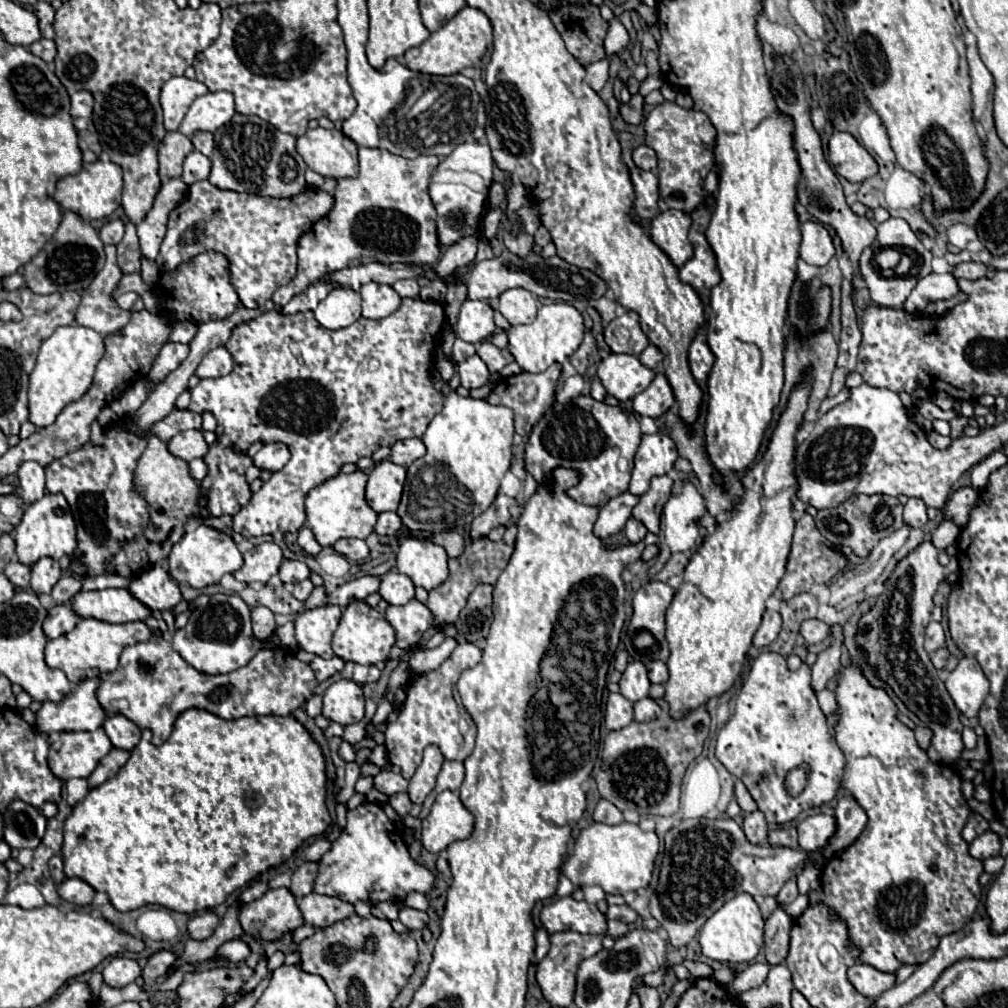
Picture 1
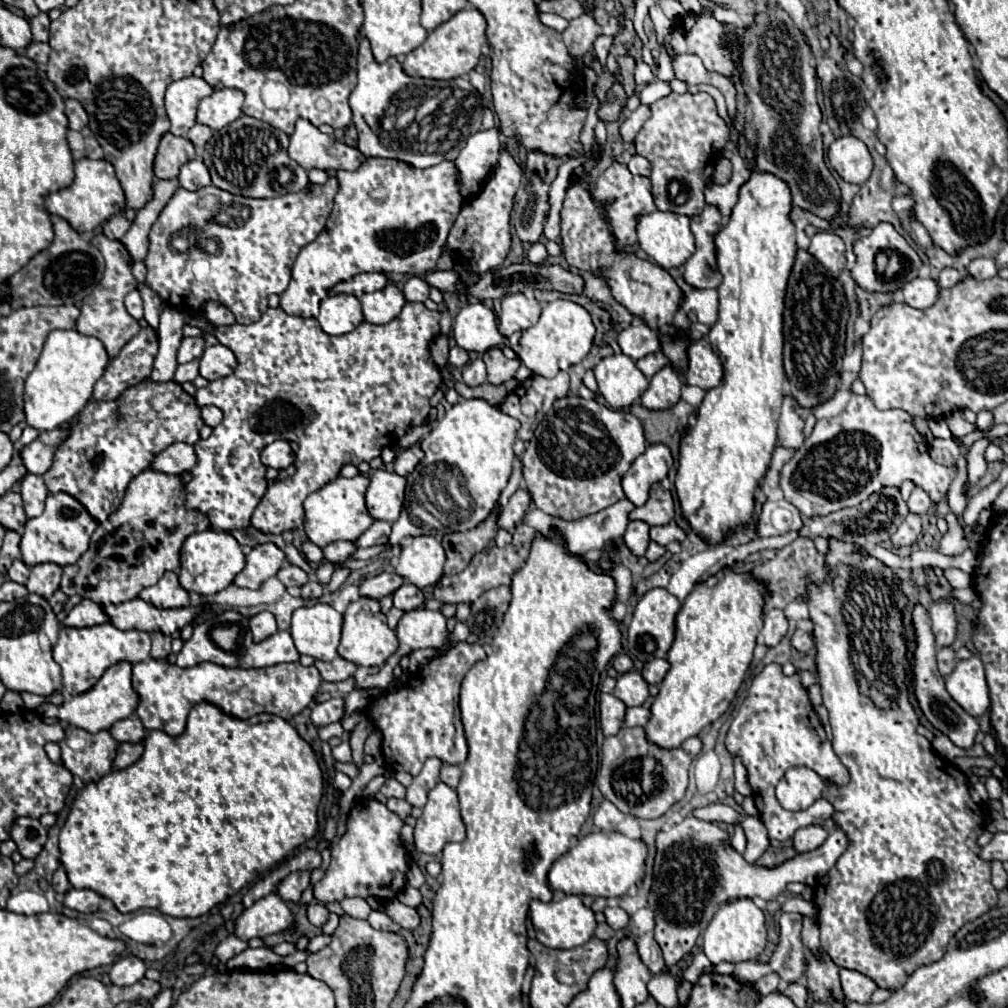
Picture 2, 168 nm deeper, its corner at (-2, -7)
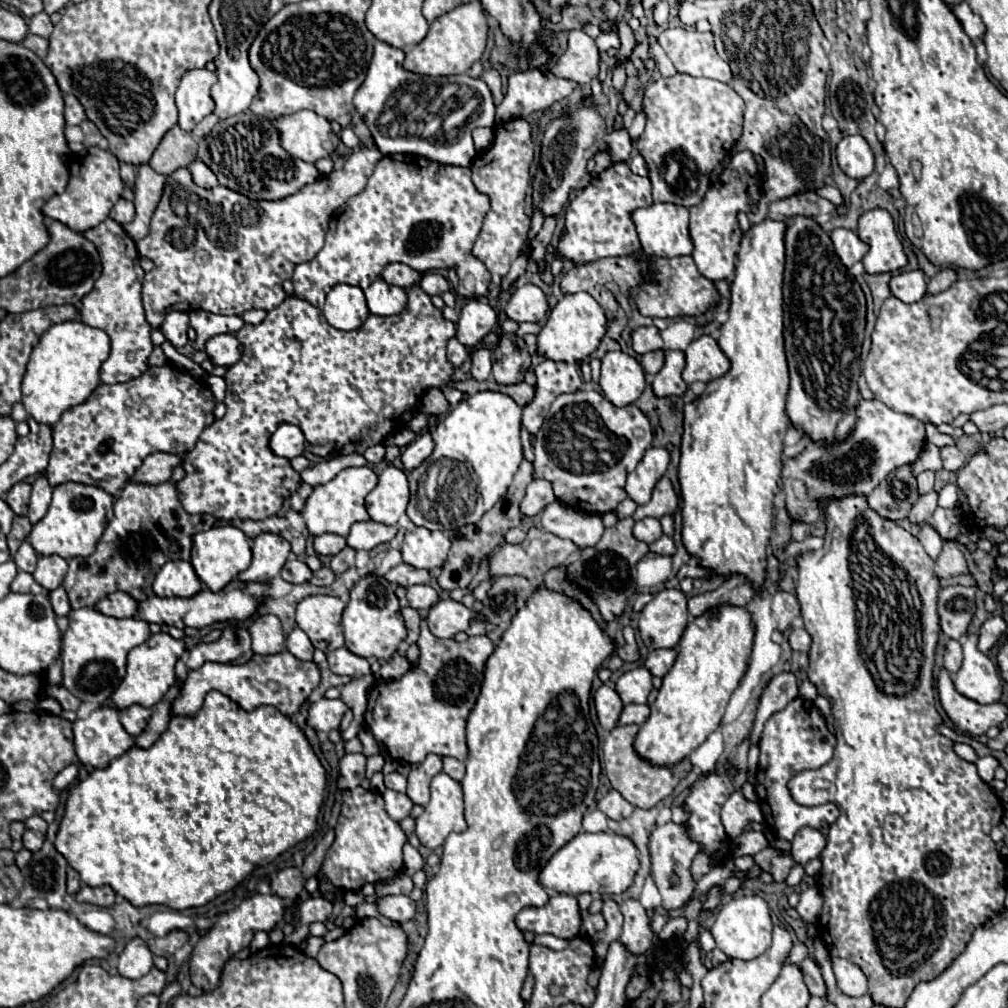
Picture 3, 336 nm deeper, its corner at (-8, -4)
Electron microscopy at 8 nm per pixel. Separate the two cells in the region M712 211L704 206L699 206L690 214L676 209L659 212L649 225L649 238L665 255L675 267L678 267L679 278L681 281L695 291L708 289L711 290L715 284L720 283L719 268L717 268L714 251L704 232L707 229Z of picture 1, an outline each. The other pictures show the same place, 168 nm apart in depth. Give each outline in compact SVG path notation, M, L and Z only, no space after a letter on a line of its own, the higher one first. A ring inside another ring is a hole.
M702 205L694 209L690 217L692 224L688 236L694 252L691 259L678 268L679 278L695 291L706 288L711 290L715 284L720 283L716 257L704 235L712 217L712 211Z
M676 209L659 212L649 225L649 238L675 267L691 259L694 249L689 241L692 220L690 214Z

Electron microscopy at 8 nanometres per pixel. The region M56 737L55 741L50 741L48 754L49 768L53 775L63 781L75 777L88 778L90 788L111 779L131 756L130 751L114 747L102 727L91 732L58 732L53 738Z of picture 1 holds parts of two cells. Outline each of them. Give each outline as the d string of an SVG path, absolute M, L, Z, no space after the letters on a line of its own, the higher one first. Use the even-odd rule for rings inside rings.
M102 727L91 732L58 732L55 741L51 739L49 744L48 762L55 777L63 781L72 778L89 778L101 759L109 754L113 746Z
M113 746L113 749L109 751L106 757L101 759L101 762L97 765L91 776L88 778L88 787L98 787L101 783L105 783L107 779L111 779L131 756L130 751L126 749L117 749Z

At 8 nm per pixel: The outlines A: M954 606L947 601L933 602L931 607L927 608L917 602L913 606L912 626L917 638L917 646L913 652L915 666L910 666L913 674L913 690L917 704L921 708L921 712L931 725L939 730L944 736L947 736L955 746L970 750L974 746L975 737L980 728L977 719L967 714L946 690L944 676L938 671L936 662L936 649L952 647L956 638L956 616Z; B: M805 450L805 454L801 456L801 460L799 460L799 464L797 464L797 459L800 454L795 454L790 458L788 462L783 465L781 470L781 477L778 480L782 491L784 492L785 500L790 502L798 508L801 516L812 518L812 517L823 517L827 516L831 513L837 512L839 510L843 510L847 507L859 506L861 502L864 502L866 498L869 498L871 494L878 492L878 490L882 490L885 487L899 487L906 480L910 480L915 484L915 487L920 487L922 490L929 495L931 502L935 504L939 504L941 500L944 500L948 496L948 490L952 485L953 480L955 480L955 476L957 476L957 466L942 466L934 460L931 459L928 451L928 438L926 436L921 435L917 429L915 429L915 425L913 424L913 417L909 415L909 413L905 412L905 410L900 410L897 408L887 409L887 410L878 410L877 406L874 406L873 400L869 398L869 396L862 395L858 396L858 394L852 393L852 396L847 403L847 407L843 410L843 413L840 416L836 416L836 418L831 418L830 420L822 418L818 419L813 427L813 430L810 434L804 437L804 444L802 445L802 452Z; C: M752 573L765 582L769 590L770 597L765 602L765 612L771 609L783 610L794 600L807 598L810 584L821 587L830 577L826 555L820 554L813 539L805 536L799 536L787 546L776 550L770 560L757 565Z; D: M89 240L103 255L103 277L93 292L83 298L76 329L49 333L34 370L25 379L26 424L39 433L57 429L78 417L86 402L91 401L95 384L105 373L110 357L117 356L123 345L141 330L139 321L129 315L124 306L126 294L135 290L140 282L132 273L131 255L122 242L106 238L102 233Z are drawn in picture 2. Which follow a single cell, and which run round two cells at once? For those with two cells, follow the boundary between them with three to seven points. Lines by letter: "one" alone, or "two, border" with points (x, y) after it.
A: two, border (928, 610), (931, 629), (936, 648)
B: one
C: one
D: two, border (76, 329), (81, 333), (96, 337), (110, 356)

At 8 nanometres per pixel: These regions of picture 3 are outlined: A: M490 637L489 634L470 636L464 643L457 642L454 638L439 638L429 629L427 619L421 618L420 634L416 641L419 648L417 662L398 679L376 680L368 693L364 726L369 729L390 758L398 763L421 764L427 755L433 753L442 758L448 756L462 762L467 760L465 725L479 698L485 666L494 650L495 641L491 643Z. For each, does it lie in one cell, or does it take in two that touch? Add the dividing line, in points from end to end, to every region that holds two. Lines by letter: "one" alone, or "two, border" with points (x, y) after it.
A: one

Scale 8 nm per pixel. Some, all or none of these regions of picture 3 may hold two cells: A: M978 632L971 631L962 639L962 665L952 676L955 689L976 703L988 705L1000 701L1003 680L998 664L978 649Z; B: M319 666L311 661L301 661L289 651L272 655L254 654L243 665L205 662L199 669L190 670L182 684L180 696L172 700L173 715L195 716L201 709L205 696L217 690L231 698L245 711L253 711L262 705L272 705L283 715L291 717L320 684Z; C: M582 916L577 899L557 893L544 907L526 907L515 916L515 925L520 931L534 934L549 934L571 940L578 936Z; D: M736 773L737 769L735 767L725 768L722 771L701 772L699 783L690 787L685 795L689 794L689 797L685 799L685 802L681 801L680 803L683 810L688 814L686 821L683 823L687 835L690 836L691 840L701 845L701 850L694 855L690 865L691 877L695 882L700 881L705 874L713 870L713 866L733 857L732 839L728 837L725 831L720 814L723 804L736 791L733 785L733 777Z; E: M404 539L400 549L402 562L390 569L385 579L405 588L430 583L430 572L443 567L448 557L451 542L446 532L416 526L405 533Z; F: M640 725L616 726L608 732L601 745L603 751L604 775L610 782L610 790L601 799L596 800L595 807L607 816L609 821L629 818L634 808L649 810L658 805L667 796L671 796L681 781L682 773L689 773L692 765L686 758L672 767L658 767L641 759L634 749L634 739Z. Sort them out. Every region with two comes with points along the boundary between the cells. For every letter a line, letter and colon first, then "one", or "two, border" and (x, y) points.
A: one
B: one
C: one
D: one
E: two, border (402, 562), (406, 562), (416, 568), (426, 569), (429, 572)
F: two, border (610, 788), (614, 788), (634, 807)

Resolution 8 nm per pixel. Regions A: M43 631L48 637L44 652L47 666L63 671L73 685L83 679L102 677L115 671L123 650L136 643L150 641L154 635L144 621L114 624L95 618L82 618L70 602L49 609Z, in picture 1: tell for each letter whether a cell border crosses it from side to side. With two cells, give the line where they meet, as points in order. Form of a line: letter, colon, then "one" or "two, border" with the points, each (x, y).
A: two, border (81, 617), (70, 631), (48, 639)

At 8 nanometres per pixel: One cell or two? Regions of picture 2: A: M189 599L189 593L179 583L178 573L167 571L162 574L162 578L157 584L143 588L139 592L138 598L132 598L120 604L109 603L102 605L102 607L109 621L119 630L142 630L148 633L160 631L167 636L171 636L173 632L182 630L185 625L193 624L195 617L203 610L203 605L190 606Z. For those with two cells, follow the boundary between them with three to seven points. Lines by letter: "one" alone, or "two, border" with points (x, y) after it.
A: two, border (138, 597), (159, 608), (185, 607), (189, 605)

